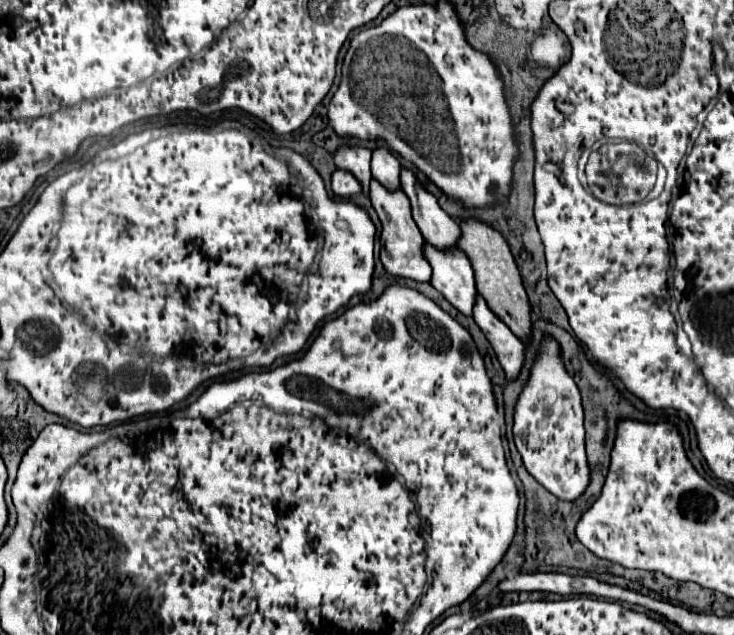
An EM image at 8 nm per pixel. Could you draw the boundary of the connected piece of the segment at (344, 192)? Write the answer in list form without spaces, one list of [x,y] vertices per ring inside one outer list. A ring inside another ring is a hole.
[[[336,169],[332,175],[332,191],[338,197],[352,197],[352,195],[360,193],[360,183],[348,171]]]

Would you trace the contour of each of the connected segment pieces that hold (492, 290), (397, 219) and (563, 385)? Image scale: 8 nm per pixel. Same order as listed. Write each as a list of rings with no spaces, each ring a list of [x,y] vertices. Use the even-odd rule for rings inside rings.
[[[468,219],[468,221],[460,223],[460,227],[462,227],[462,243],[458,243],[458,245],[468,255],[470,263],[474,267],[476,287],[478,287],[480,297],[484,297],[490,311],[500,321],[504,321],[522,343],[528,343],[532,339],[532,317],[530,317],[532,311],[530,311],[528,295],[522,285],[520,271],[514,263],[508,243],[504,241],[504,237],[498,231],[494,231],[490,225],[484,225],[476,219]]]
[[[372,181],[370,201],[372,201],[372,207],[376,209],[376,213],[380,217],[380,223],[382,223],[380,261],[386,267],[386,271],[392,273],[392,275],[398,275],[398,277],[408,277],[408,279],[414,279],[414,281],[430,283],[432,267],[430,267],[430,263],[426,261],[426,257],[422,253],[422,247],[424,247],[426,241],[422,239],[422,233],[418,231],[418,227],[416,227],[416,223],[410,215],[410,203],[408,203],[406,195],[402,191],[390,193],[380,183]]]
[[[550,337],[542,343],[542,353],[516,403],[514,441],[528,473],[562,501],[576,501],[590,485],[590,465],[584,451],[584,413],[580,391],[566,373],[558,353],[558,343]]]

